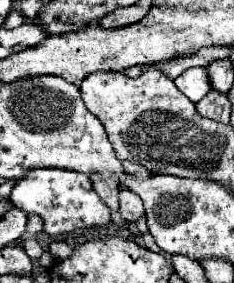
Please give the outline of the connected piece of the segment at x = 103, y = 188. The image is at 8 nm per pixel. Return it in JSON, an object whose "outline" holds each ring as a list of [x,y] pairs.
{"outline":[[[92,178],[92,184],[94,184],[96,194],[106,202],[106,206],[110,206],[110,210],[112,210],[112,222],[120,224],[120,226],[126,226],[128,222],[122,220],[120,214],[118,214],[118,182],[114,182],[114,180],[102,180],[102,178]]]}

